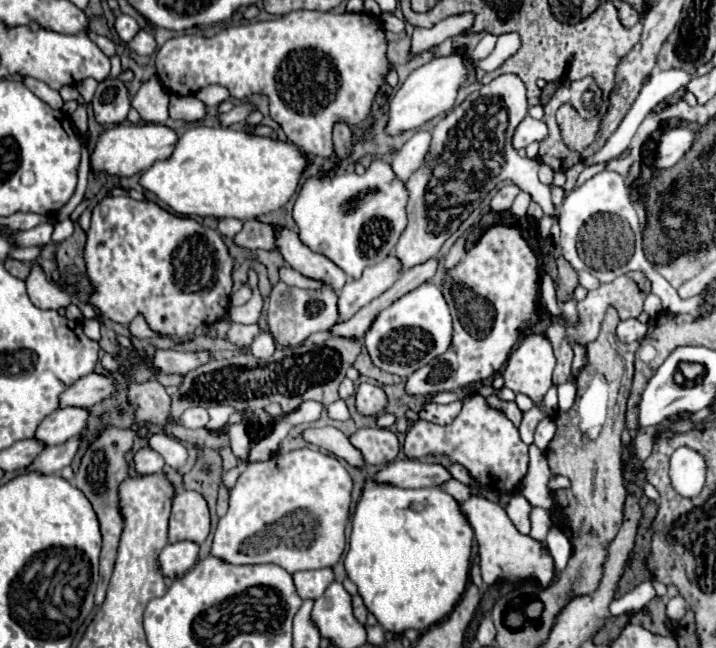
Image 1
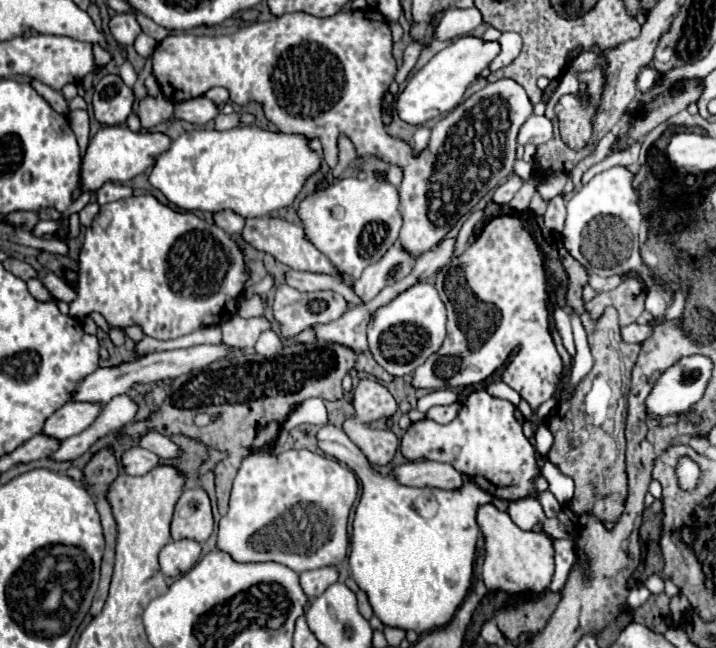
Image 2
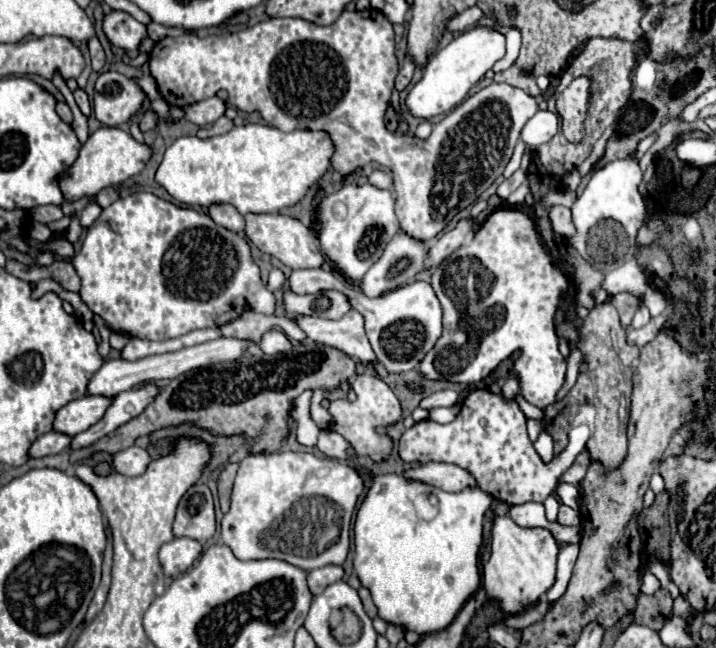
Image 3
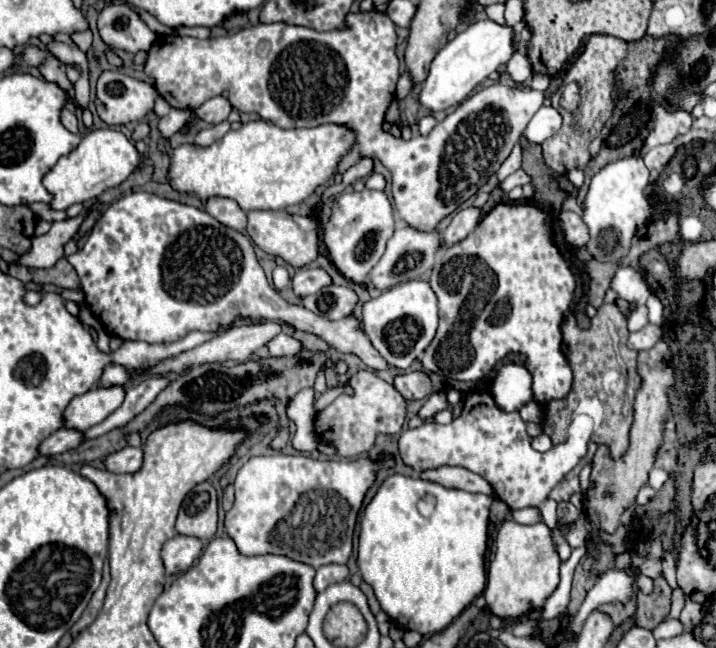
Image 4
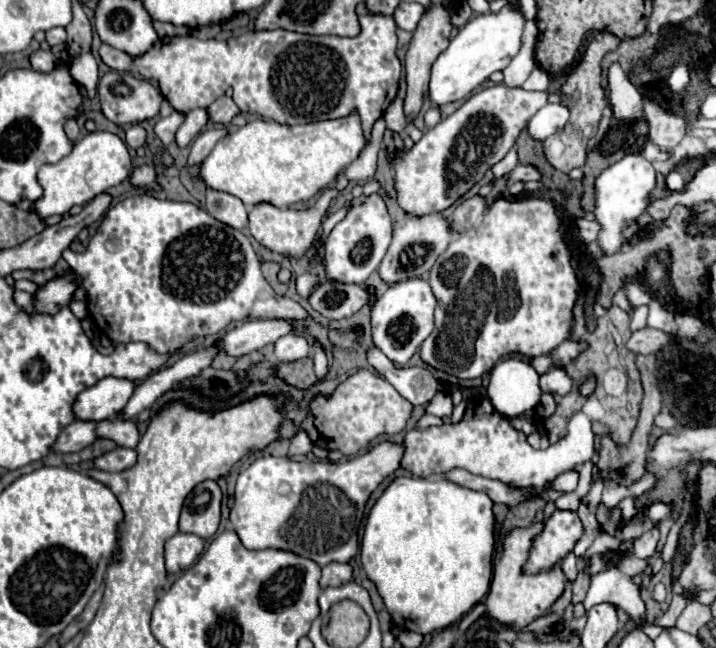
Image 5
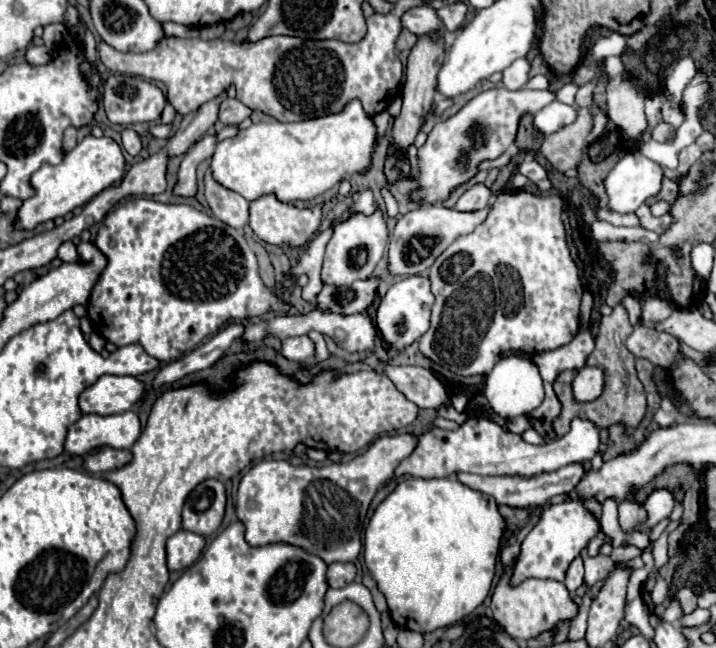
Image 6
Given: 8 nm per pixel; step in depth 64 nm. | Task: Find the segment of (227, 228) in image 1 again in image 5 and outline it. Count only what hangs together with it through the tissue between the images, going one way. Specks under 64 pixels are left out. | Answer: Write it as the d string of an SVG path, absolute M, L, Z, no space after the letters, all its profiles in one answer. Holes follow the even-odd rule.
M208 190L206 192L206 210L210 216L214 216L216 220L220 220L236 230L242 230L248 226L246 206L236 196L230 196L226 192Z

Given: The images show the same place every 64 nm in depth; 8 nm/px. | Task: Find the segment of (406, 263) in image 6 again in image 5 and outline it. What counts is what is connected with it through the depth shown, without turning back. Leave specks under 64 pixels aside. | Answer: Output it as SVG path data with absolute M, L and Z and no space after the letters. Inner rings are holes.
M428 214L422 218L408 216L406 222L394 230L392 244L378 266L378 276L386 284L396 284L408 278L420 278L434 266L436 258L446 250L452 238L454 234L450 232L450 222L442 214Z

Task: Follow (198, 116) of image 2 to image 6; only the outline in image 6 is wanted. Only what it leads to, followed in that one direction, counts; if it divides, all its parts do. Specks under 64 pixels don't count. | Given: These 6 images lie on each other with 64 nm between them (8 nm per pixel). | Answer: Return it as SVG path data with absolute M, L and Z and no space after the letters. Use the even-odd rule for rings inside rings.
M224 98L220 102L220 108L218 108L218 120L222 124L234 124L238 126L244 118L248 118L252 114L250 108L246 108L242 102L238 102L236 98Z

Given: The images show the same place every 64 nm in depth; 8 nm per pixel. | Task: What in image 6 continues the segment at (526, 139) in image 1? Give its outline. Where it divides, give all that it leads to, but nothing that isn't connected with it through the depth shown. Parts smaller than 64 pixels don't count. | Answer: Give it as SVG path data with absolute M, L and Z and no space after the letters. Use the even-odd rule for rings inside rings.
M550 102L542 110L534 114L534 128L542 134L558 132L560 128L572 124L576 120L576 108L562 104L562 102Z

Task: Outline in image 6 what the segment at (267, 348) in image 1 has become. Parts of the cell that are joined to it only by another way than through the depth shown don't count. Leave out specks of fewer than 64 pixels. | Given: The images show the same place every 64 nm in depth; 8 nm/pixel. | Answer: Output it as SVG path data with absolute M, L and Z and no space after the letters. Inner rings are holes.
M308 336L284 338L280 346L280 354L292 362L308 362L314 356L314 344Z

